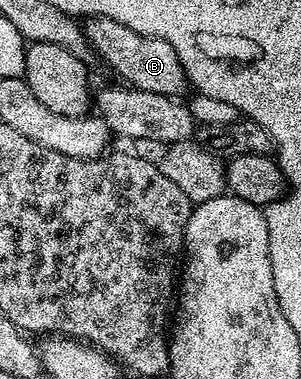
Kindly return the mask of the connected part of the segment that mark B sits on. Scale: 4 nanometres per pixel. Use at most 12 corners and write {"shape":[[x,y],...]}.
{"shape":[[106,16],[82,25],[93,52],[129,86],[188,89],[168,40]]}

